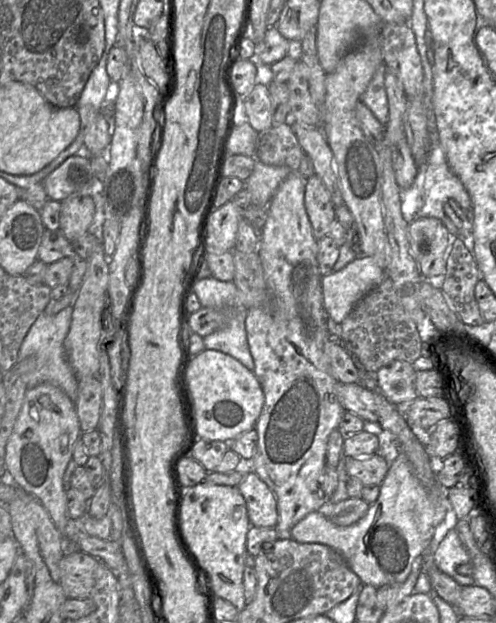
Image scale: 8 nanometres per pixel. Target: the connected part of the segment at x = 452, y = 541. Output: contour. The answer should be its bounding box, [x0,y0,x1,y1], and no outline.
[433,528,475,586]

